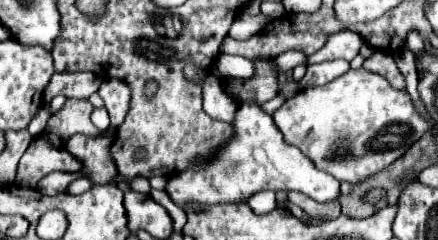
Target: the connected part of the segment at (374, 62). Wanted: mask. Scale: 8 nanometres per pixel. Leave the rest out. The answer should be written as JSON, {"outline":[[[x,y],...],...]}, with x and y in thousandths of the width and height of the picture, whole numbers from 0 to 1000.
{"outline":[[[854,217],[840,250],[831,250],[831,292],[877,317],[904,375],[927,375],[922,317],[913,308],[913,292],[904,275],[900,233],[886,217]]]}

